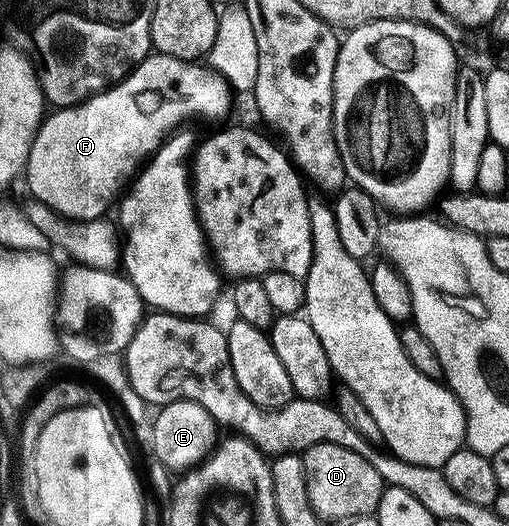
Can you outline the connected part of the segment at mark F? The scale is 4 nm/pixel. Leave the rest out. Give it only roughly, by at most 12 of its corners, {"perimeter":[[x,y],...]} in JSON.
{"perimeter":[[150,54],[46,115],[28,195],[102,217],[184,120],[228,114],[213,68]]}

